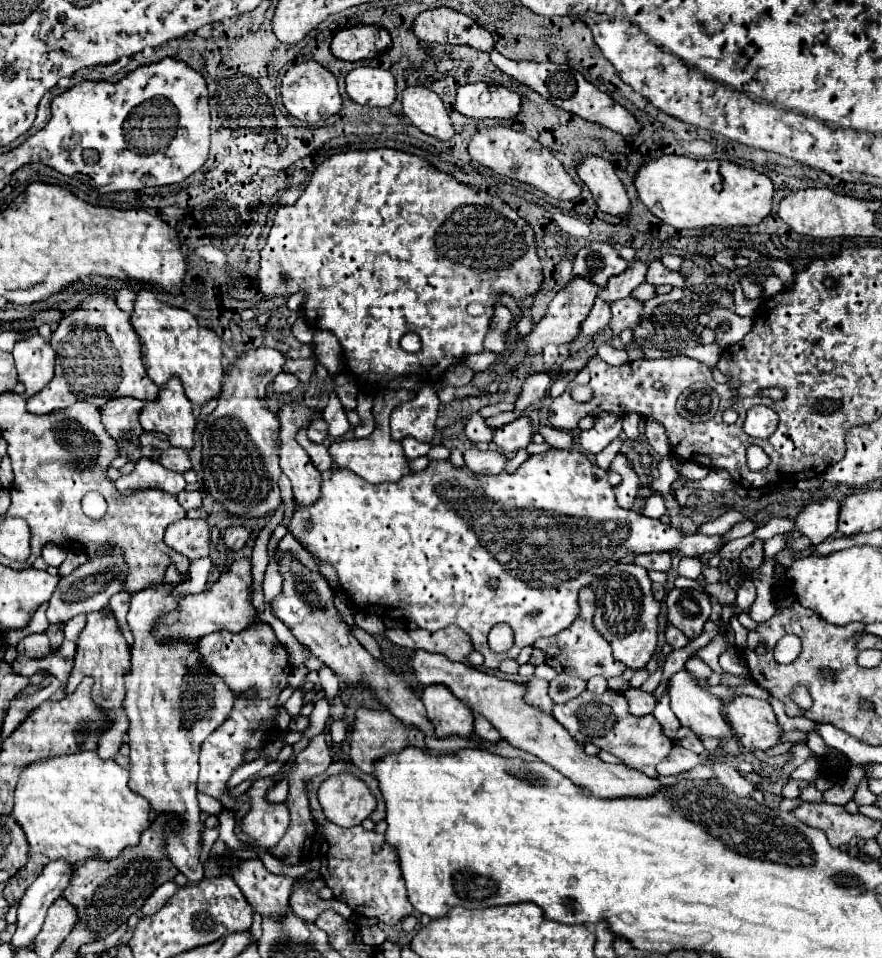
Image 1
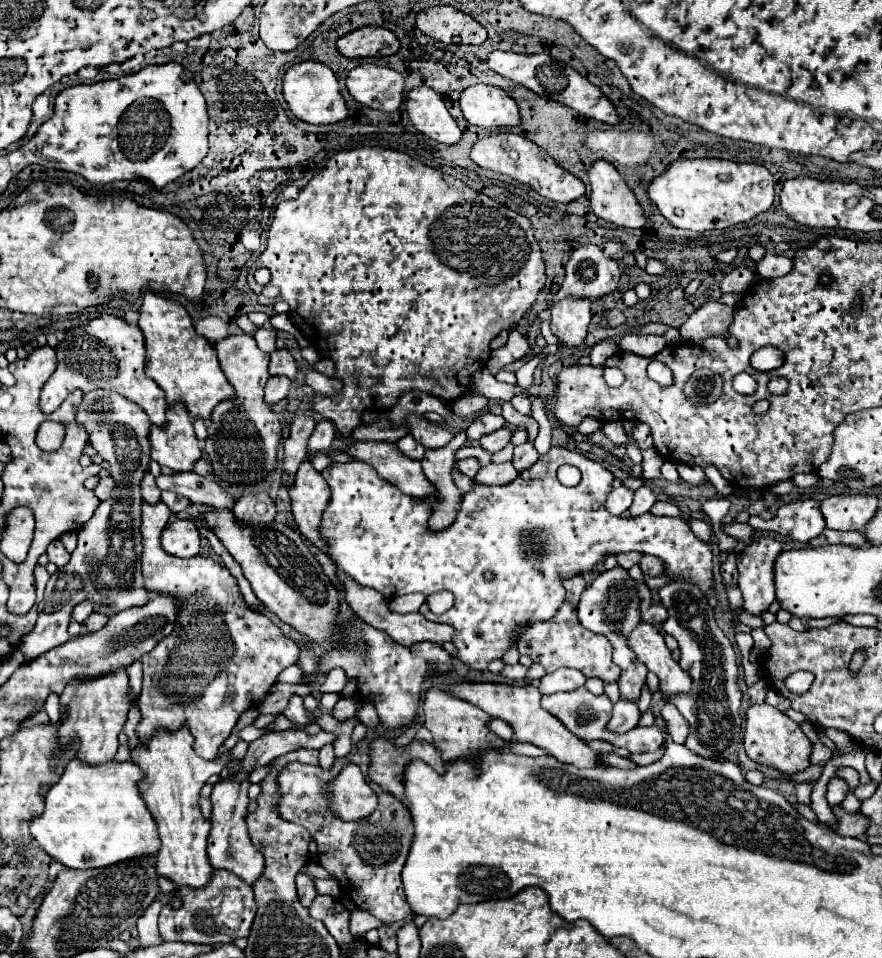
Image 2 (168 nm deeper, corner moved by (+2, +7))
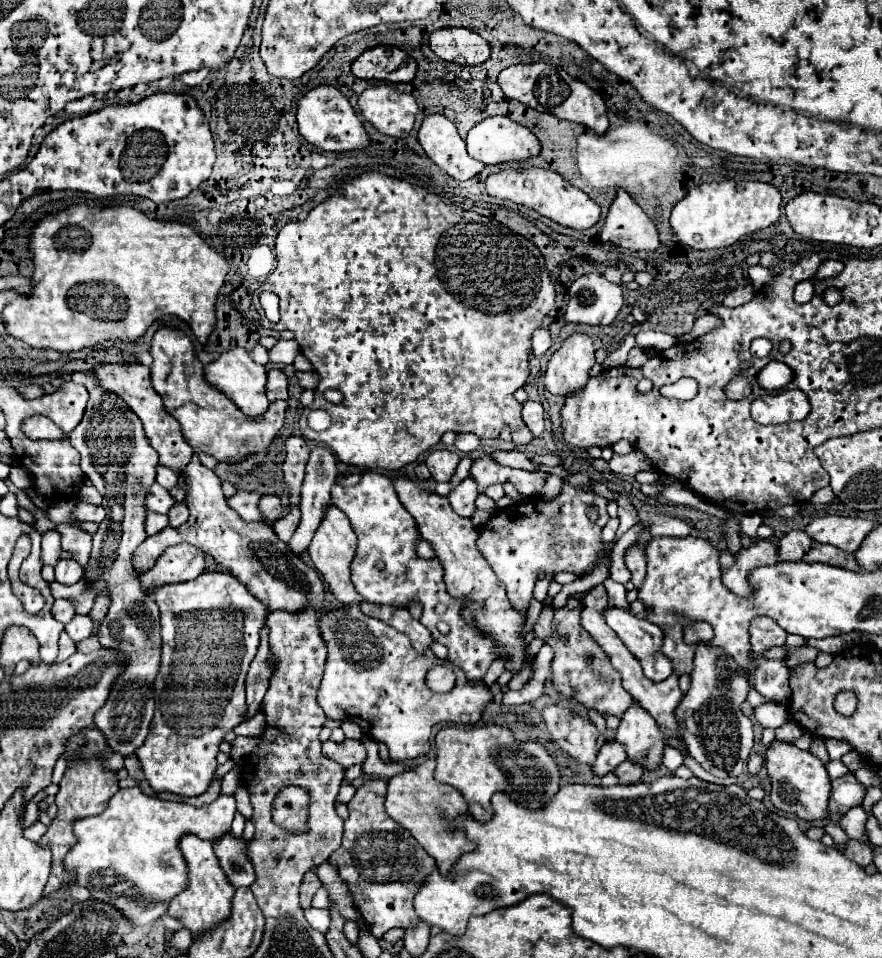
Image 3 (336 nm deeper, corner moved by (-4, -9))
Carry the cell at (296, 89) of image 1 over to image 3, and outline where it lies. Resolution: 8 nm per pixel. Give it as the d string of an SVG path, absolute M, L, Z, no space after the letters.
M316 86L310 92L306 92L300 100L298 100L298 128L300 134L314 146L318 146L320 150L326 152L346 152L346 150L356 150L356 148L364 148L368 144L368 136L366 130L362 126L362 122L358 120L358 116L354 114L350 102L346 100L346 96L336 88L336 86Z

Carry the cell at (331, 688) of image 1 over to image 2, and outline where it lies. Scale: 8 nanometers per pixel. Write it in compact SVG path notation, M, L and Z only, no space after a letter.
M340 700L334 710L332 710L332 716L338 720L338 722L344 722L344 720L350 720L356 716L356 704L352 700Z

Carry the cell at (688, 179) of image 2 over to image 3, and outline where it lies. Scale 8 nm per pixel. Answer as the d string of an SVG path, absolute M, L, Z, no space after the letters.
M710 182L688 190L672 208L670 226L678 240L694 250L724 248L742 236L772 226L780 216L780 192L766 182Z

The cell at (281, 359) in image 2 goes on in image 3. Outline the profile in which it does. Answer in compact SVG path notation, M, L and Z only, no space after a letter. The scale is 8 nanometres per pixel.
M272 368L268 372L266 396L268 396L270 402L274 402L274 400L286 400L288 398L288 376L282 370Z

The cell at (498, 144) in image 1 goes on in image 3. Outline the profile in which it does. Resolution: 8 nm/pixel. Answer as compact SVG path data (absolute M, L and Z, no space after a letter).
M506 168L498 174L490 174L486 178L486 192L496 198L506 198L516 204L524 204L528 208L534 208L538 214L562 224L570 226L576 230L590 228L598 222L600 218L600 206L582 190L574 188L570 182L566 182L560 174L544 168L524 168L524 170L514 170Z

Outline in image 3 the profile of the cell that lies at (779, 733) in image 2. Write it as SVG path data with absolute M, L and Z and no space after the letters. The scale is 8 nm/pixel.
M774 740L764 754L764 768L772 782L772 804L788 814L796 814L802 820L818 820L828 816L828 796L830 796L830 780L826 766L820 758L810 754L808 750L800 750L790 742Z

